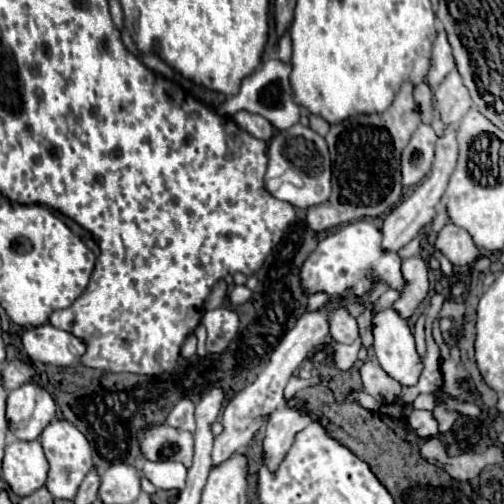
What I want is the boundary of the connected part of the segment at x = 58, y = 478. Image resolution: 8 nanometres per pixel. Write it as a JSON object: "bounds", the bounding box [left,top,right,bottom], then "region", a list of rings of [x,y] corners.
{"bounds":[39,419,93,499],"region":[[[55,419],[51,421],[43,433],[39,435],[39,441],[43,445],[47,463],[49,463],[49,471],[47,471],[47,491],[51,491],[51,495],[55,499],[73,499],[77,495],[77,489],[83,481],[83,477],[91,471],[93,463],[91,463],[91,445],[87,441],[87,437],[69,421],[65,419]]]}

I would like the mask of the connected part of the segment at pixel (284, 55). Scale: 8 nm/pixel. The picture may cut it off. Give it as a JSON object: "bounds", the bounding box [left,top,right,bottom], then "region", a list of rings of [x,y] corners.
{"bounds":[277,33,291,63],"region":[[[289,33],[281,37],[277,57],[279,57],[279,61],[281,61],[281,63],[289,63],[289,61],[291,61],[291,39],[289,39]]]}

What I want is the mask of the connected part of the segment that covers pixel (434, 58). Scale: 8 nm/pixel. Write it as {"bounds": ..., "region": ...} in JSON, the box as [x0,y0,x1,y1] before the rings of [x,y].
{"bounds":[427,29,455,89],"region":[[[439,29],[437,39],[435,39],[435,47],[433,47],[433,55],[431,55],[431,69],[427,75],[427,85],[431,89],[439,87],[439,83],[455,69],[455,61],[453,61],[453,53],[451,53],[451,45],[447,43],[447,35],[443,29]]]}

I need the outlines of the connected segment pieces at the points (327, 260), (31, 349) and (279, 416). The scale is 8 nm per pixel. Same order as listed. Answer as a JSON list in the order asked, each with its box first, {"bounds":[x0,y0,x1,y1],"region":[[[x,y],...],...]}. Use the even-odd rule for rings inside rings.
[{"bounds":[299,219,405,297],"region":[[[367,219],[353,221],[329,233],[323,241],[319,241],[315,251],[301,265],[299,277],[301,277],[303,291],[307,295],[323,291],[329,297],[345,297],[347,293],[363,297],[371,293],[379,283],[385,283],[389,289],[403,293],[403,287],[405,287],[405,279],[401,275],[403,259],[399,257],[399,253],[383,251],[381,239],[383,239],[381,229]],[[373,277],[377,281],[373,281]]]},{"bounds":[21,323,85,365],"region":[[[49,323],[23,331],[21,343],[29,359],[41,363],[71,365],[85,353],[85,345],[79,339]]]},{"bounds":[263,407,309,471],"region":[[[279,407],[271,415],[263,439],[263,457],[269,471],[275,471],[275,467],[279,467],[283,455],[287,455],[287,451],[295,443],[295,435],[309,423],[309,415],[301,415],[299,407]]]}]

